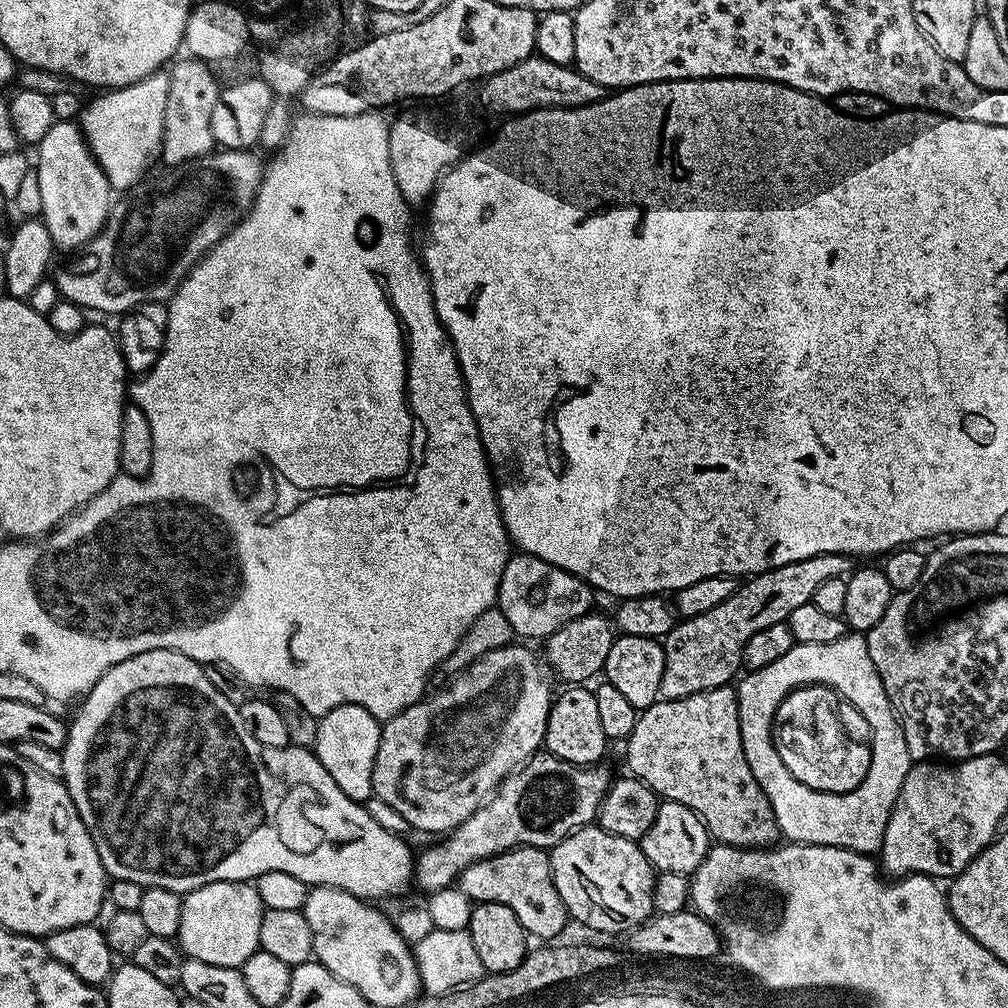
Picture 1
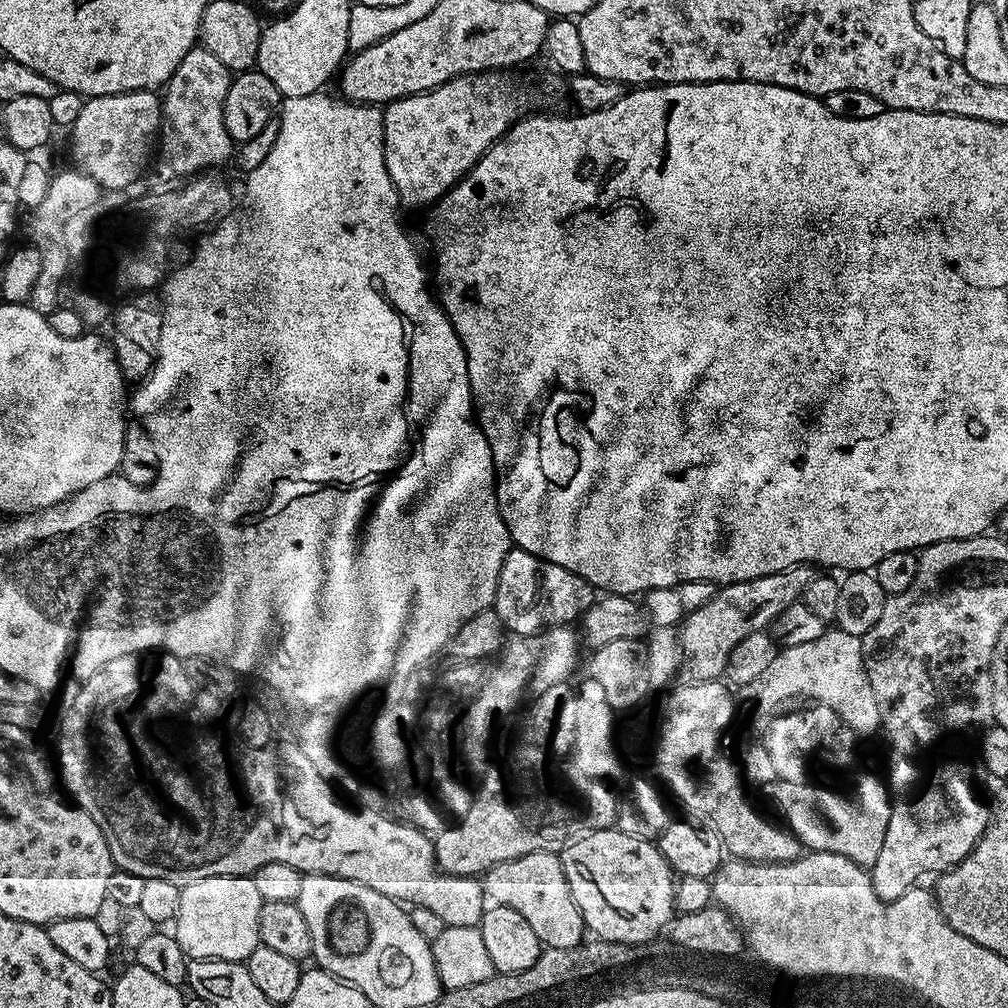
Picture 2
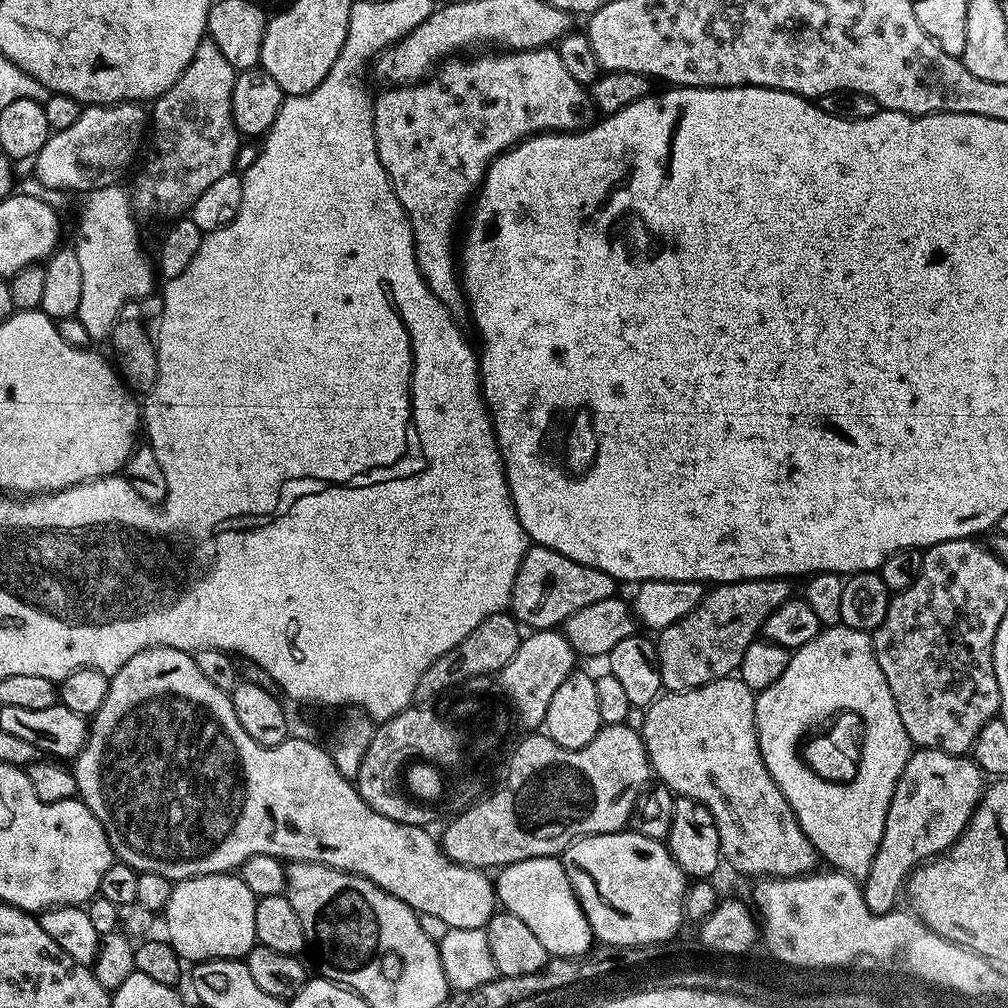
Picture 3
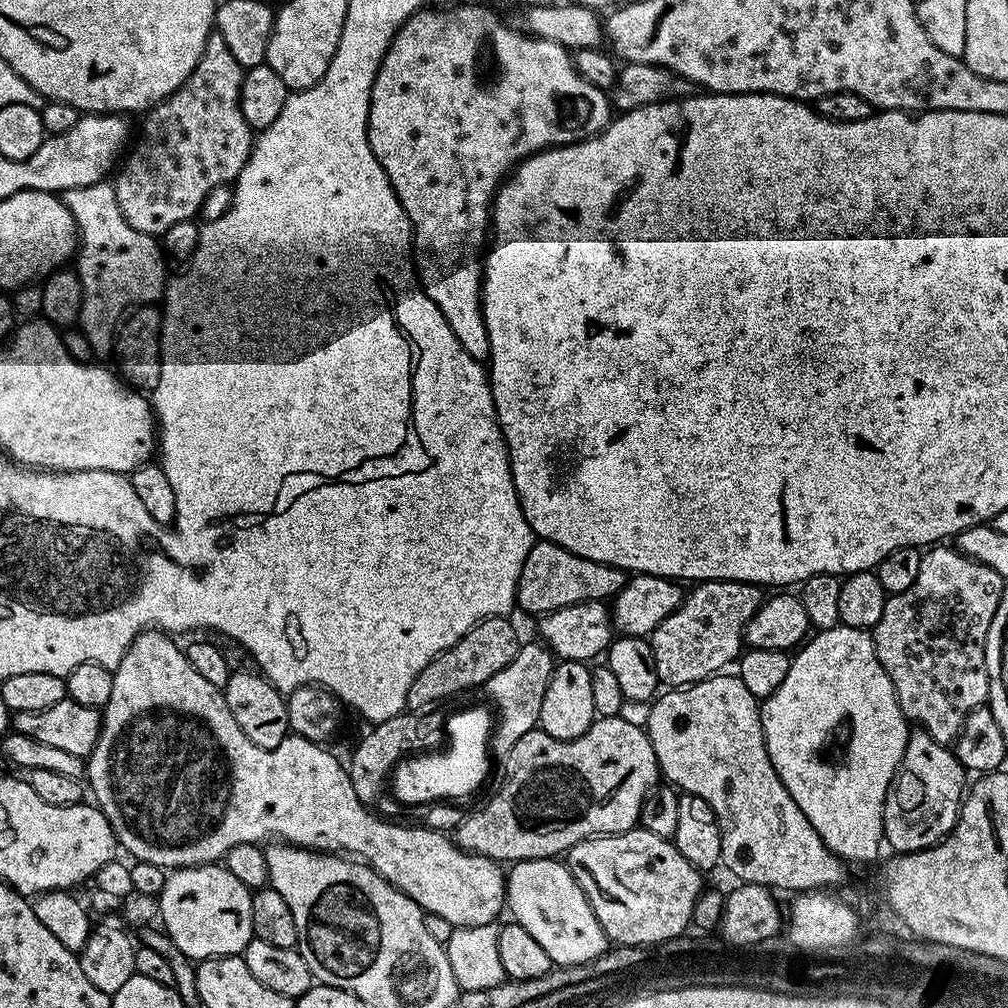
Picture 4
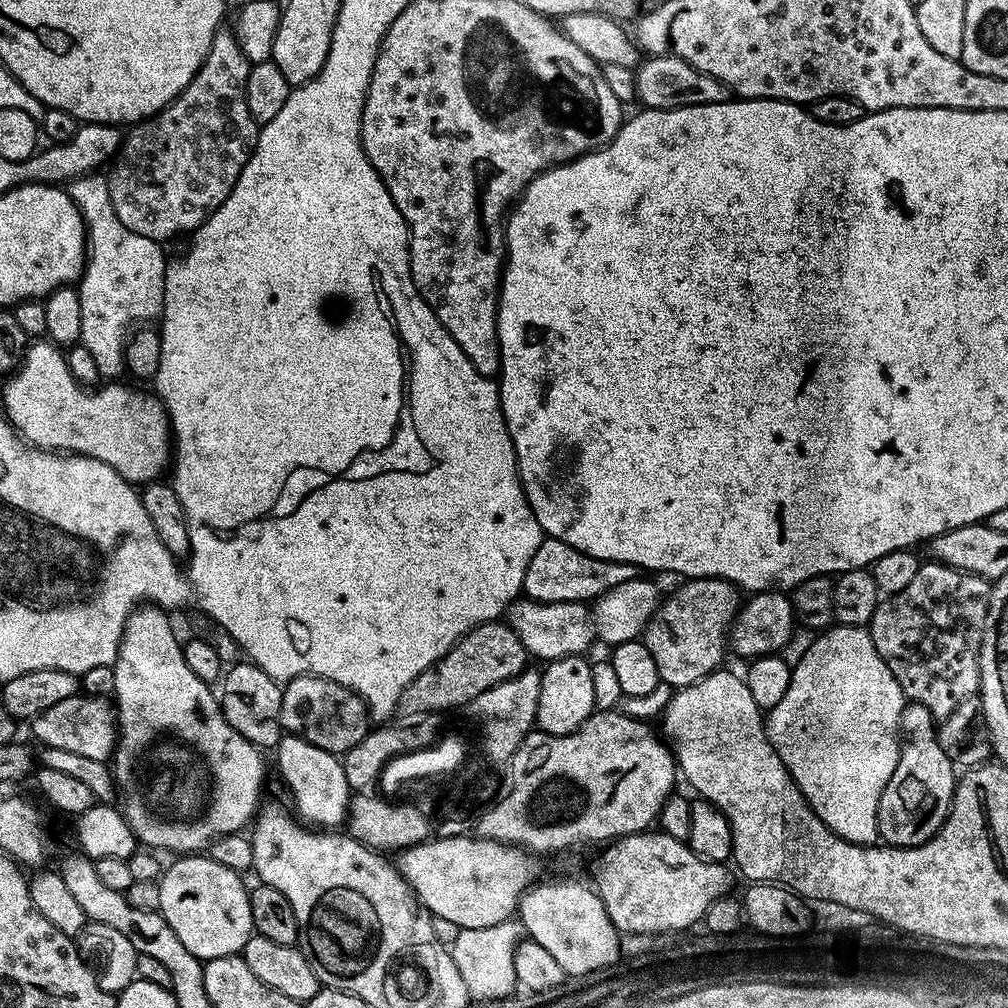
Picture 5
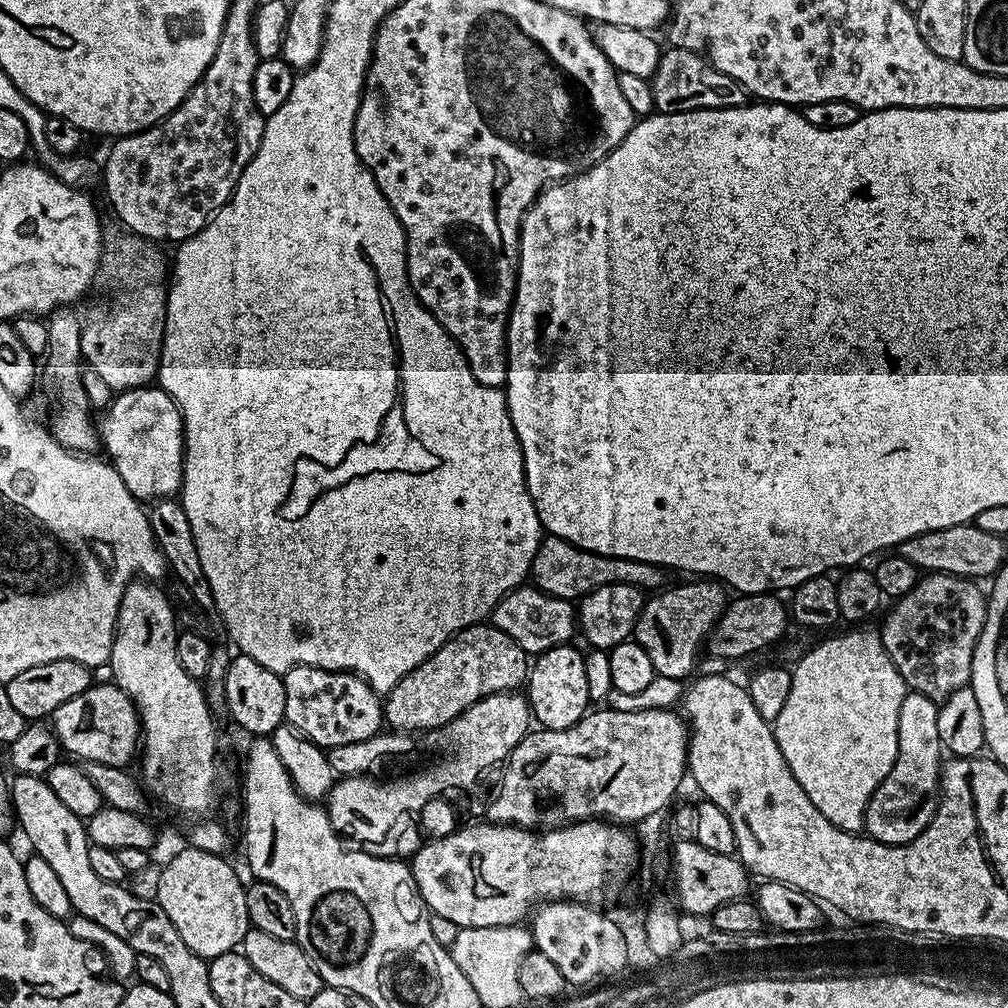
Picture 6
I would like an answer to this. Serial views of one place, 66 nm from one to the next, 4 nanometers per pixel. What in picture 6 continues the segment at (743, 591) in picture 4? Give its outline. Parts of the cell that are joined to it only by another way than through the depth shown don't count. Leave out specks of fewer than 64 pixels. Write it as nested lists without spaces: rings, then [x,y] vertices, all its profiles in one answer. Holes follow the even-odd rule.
[[[704,578],[693,581],[693,584],[676,584],[673,588],[665,587],[649,595],[638,614],[634,639],[638,646],[642,646],[642,650],[646,650],[650,662],[654,662],[657,676],[679,681],[683,681],[684,676],[691,677],[691,672],[696,668],[696,659],[700,652],[702,656],[712,627],[726,607],[726,588],[723,583],[709,582]]]

